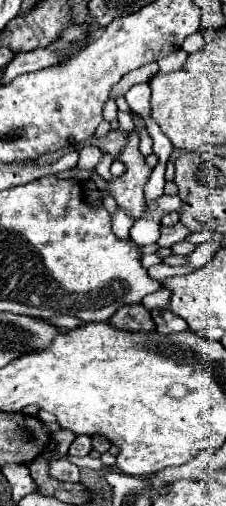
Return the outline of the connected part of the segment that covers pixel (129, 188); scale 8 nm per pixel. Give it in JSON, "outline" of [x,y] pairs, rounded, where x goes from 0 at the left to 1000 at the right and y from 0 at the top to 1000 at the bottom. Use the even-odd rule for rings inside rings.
{"outline":[[[584,259],[558,294],[522,310],[558,326],[558,342],[478,362],[478,374],[496,377],[513,401],[549,409],[549,415],[597,433],[646,423],[646,399],[628,374],[673,342],[673,330],[646,326],[611,287],[619,287],[611,263]]]}

